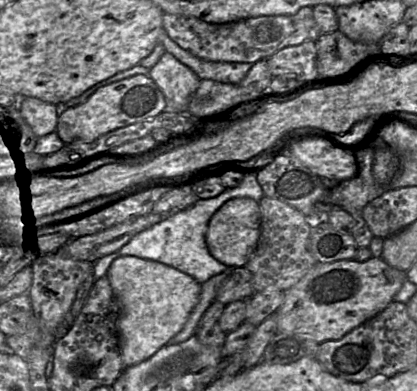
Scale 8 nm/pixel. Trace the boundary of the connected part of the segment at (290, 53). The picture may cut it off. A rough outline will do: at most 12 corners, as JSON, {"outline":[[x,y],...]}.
{"outline":[[315,41],[267,60],[273,77],[300,82],[318,75]]}

